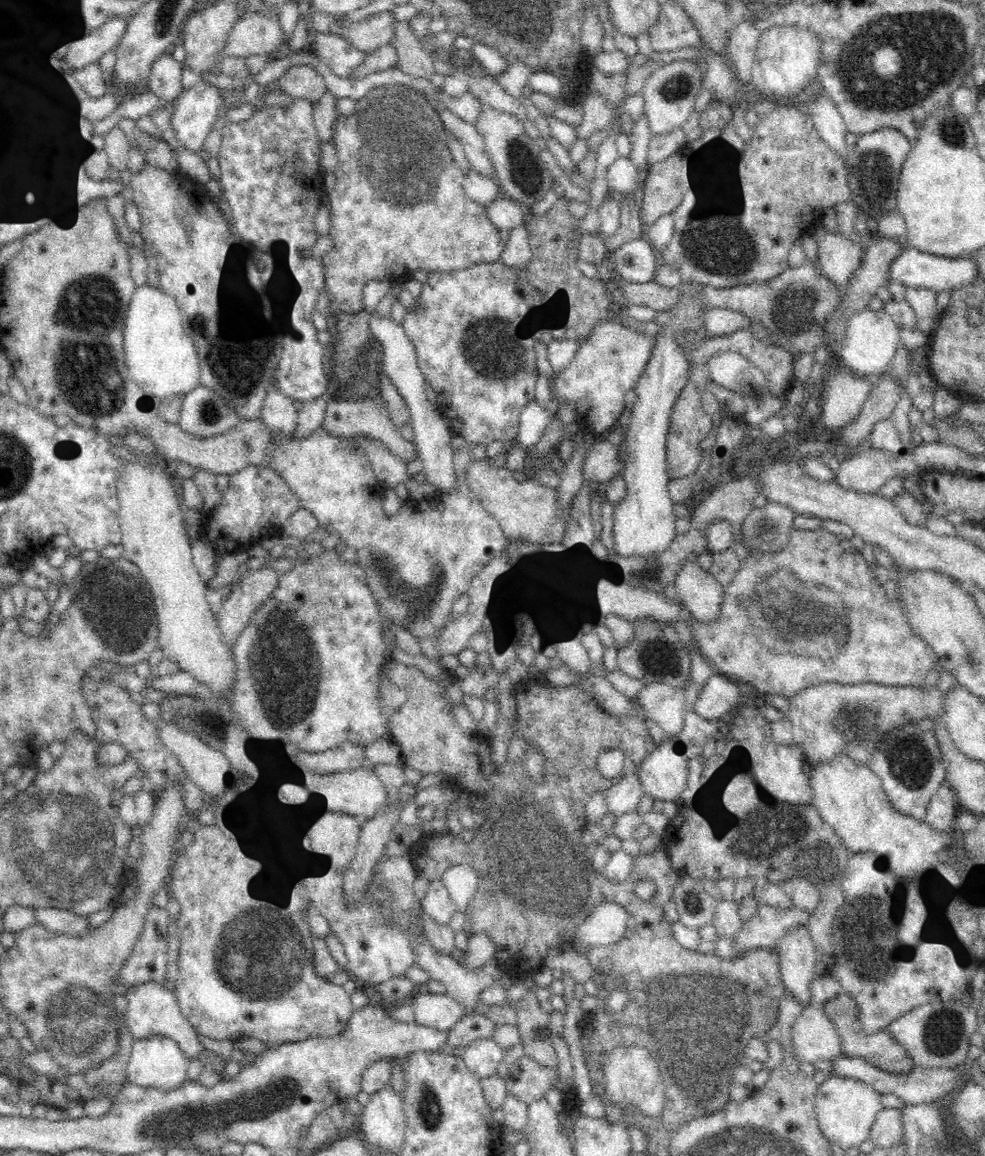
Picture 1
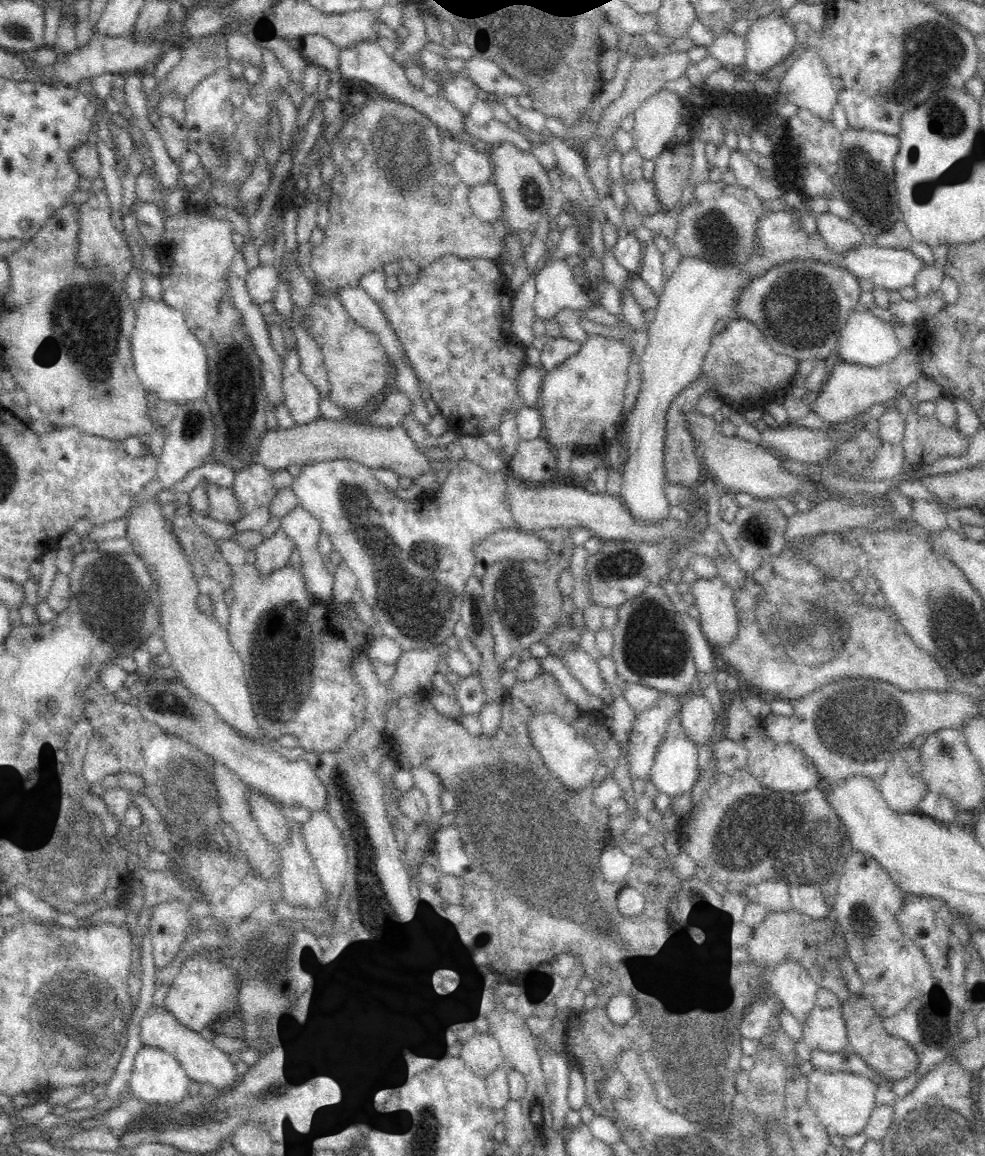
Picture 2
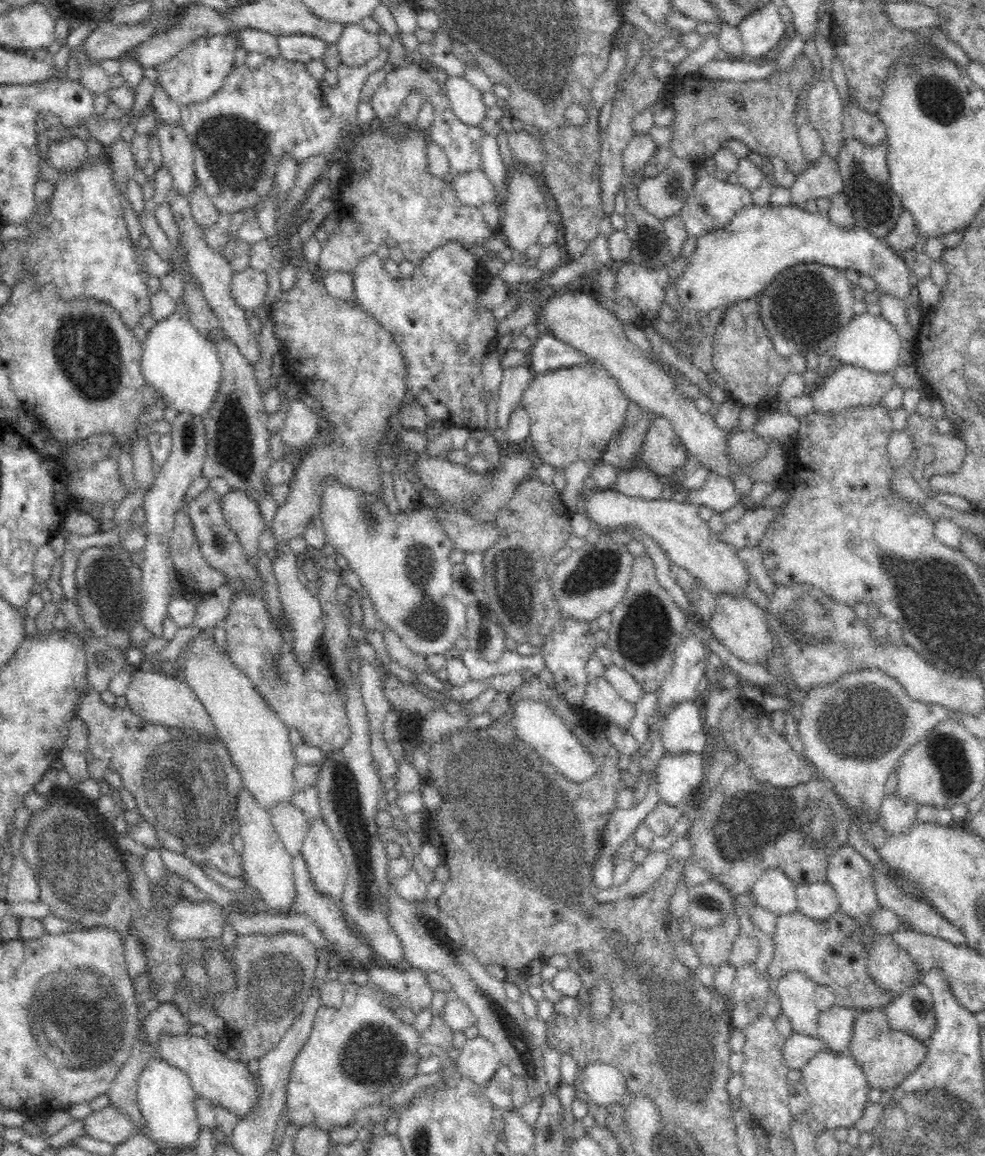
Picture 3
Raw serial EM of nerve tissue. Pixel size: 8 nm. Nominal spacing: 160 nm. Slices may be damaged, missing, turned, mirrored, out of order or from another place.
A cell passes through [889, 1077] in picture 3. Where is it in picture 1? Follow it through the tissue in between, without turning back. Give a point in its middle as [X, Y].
[882, 1051]

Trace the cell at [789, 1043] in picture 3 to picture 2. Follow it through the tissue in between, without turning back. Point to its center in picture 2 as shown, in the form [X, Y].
[848, 1061]

